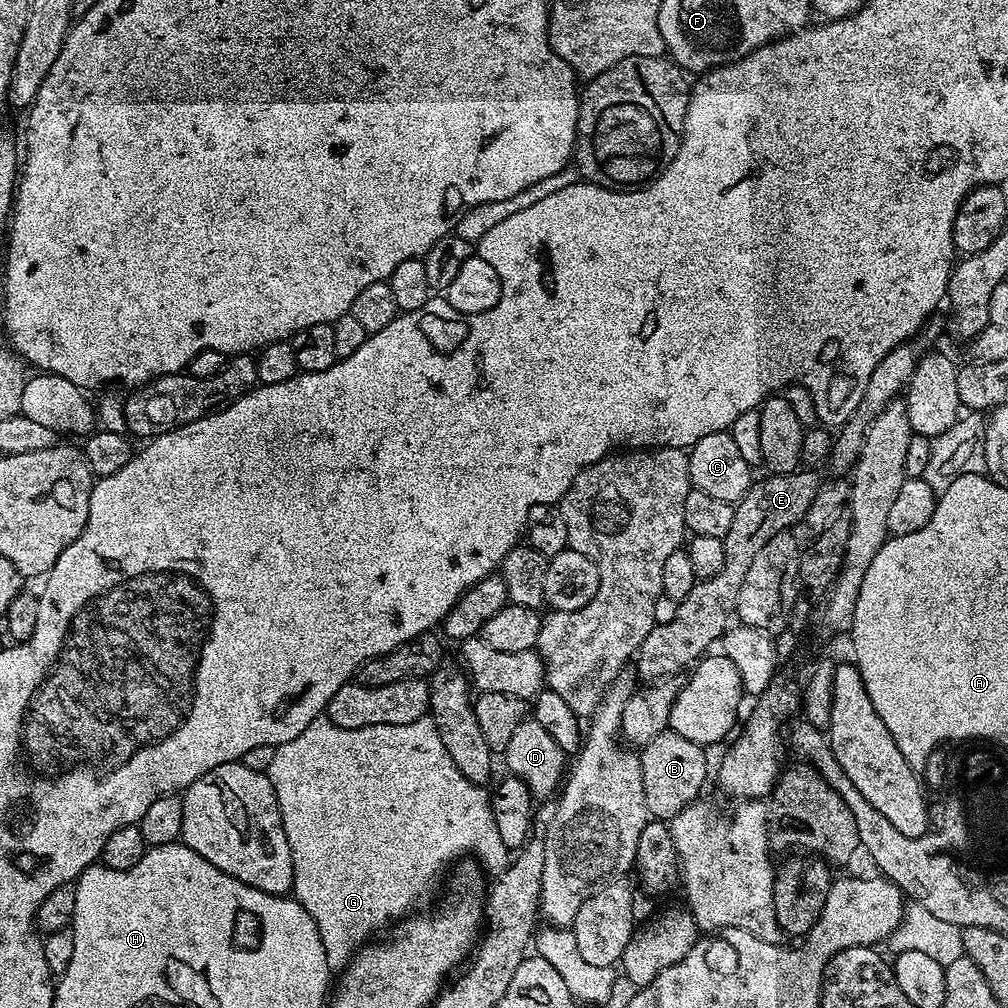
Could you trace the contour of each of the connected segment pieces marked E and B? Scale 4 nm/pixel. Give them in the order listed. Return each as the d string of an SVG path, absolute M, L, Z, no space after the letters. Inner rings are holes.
M816 470L781 472L765 475L765 480L757 479L753 483L739 504L735 505L734 522L724 535L726 556L722 558L722 570L708 580L697 580L694 590L690 590L690 594L677 603L672 621L656 624L650 634L646 634L634 657L634 672L639 679L641 676L644 682L651 682L665 676L676 676L680 671L683 673L711 649L708 648L711 644L719 641L725 628L729 627L728 615L733 615L738 590L742 590L742 581L750 571L754 557L762 551L766 542L770 542L770 538L795 529L795 524L803 521L806 510L810 510L810 502L814 502L814 494L818 494L820 489L820 474Z
M671 730L650 738L650 742L639 749L642 766L642 790L646 790L646 806L649 817L670 821L674 814L686 810L701 795L704 783L710 780L708 760L704 757L705 749L699 744L682 738L682 734Z

